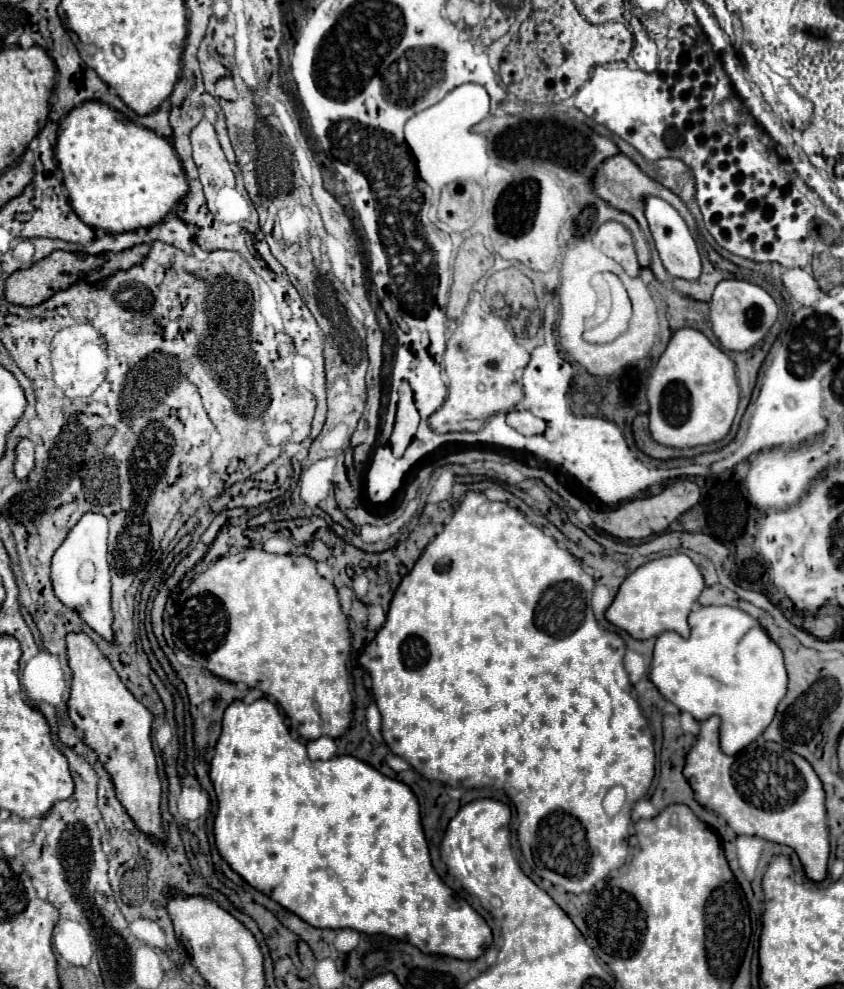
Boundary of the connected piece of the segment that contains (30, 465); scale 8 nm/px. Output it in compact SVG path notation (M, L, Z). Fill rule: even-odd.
M22 438L16 446L16 478L28 480L34 470L34 444L28 438Z

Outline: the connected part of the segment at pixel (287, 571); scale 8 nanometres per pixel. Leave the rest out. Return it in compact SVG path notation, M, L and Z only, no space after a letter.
M246 550L246 552L238 552L238 554L226 554L222 556L212 568L208 568L206 572L202 572L192 584L190 588L182 594L180 604L178 604L178 612L174 618L174 628L172 628L172 638L176 648L180 648L182 652L186 652L190 658L194 658L196 662L200 662L204 668L208 668L212 674L226 678L230 682L244 682L250 688L262 688L262 692L268 698L274 698L286 712L286 716L290 718L290 726L298 730L298 734L306 740L316 740L320 736L330 736L330 738L338 738L346 732L352 720L353 711L353 694L349 684L349 670L346 670L346 660L350 658L350 648L352 648L352 636L348 630L348 616L342 612L340 602L338 602L338 594L336 594L336 586L330 584L330 580L326 580L324 576L320 576L316 572L316 562L308 556L298 556L298 554L268 554L264 550Z

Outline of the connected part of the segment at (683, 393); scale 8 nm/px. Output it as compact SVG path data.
M694 328L678 330L650 374L648 416L650 432L658 444L692 448L722 440L734 422L740 402L734 362Z

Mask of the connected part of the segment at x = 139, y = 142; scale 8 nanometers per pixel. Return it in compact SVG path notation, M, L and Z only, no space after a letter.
M84 102L62 122L56 160L80 220L112 234L150 228L188 194L188 180L172 144L156 132L124 120L102 102Z

